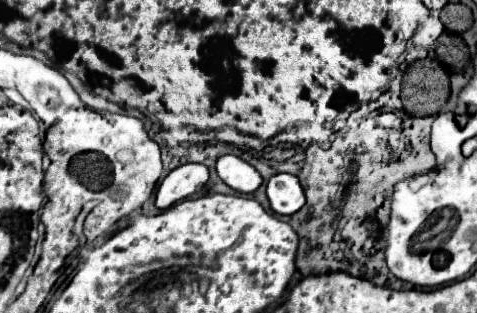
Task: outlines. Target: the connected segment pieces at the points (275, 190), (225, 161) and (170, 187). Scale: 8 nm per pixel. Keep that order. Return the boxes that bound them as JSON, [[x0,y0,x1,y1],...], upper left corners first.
[[267,174,305,214],[215,154,263,194],[155,164,209,210]]

